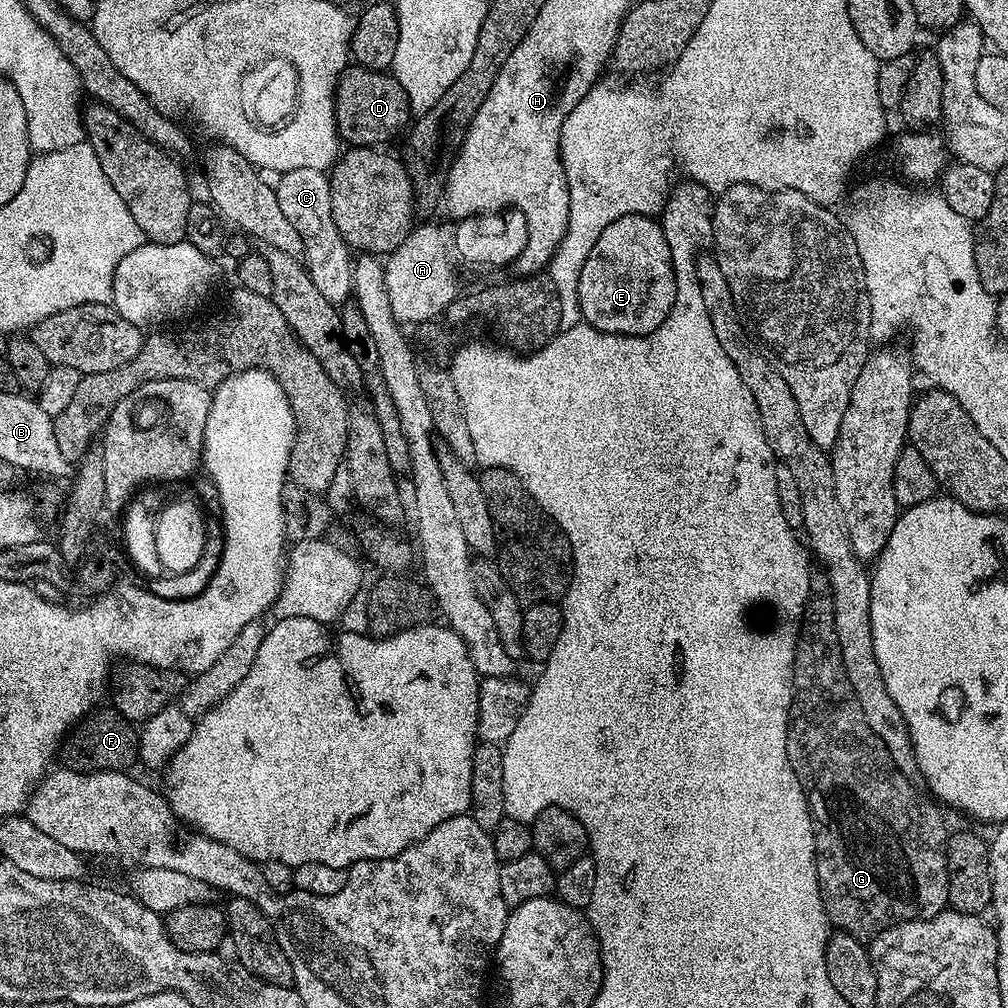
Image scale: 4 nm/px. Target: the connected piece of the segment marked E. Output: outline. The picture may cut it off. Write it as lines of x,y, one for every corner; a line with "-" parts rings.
626,214
618,222
610,222
602,230
602,238
594,242
594,250
582,265
582,275
578,278
578,306
583,323
594,326
606,334
619,336
645,336
670,314
676,297
672,251
666,242
666,234
659,219
642,214

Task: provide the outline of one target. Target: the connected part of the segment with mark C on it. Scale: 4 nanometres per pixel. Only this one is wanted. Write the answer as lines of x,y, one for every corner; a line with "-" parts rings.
296,169
283,173
275,190
282,214
286,214
294,230
298,230
298,238
302,238
302,263
308,269
311,282
327,301
339,305
351,297
354,256
342,234
338,234
338,226
334,226
334,214
330,210
331,185
331,179
323,171

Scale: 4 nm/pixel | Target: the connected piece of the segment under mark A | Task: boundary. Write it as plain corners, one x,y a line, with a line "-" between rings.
434,222
413,227
408,237
383,261
386,294
390,294
390,310
402,326
419,326
427,320
443,317
448,307
461,295
456,264
448,260
448,232

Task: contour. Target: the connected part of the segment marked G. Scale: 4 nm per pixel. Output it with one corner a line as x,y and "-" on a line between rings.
828,594
813,595
804,605
804,619
800,625
800,635
796,637
796,657
792,663
792,710
788,714
786,750
790,758
790,766
800,783
803,784
804,793
808,795
808,809
812,812
812,822
816,826
816,873
820,883
820,896
824,899
824,912
839,931
849,932
852,936
868,938
907,920
929,920
949,907
948,838
950,828
944,825
944,816
939,812
941,809
923,791
920,793
908,781
911,779
901,772
894,758
890,758
890,750
886,750
882,738
878,738
878,734
870,730
870,722
866,722
866,714
862,714
862,706
858,706
858,694
854,694
854,686
850,686
850,678
846,678
846,666
842,666
842,650
838,646
838,634
834,626
834,602

